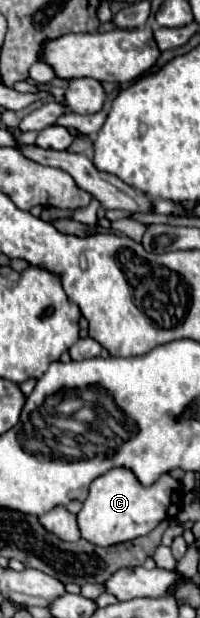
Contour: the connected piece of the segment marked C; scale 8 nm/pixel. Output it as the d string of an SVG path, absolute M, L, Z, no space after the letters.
M118 467L96 477L88 487L88 497L76 515L78 527L84 539L98 547L124 543L150 533L162 519L174 519L180 511L182 483L164 473L156 483L144 487L138 483L132 471Z

